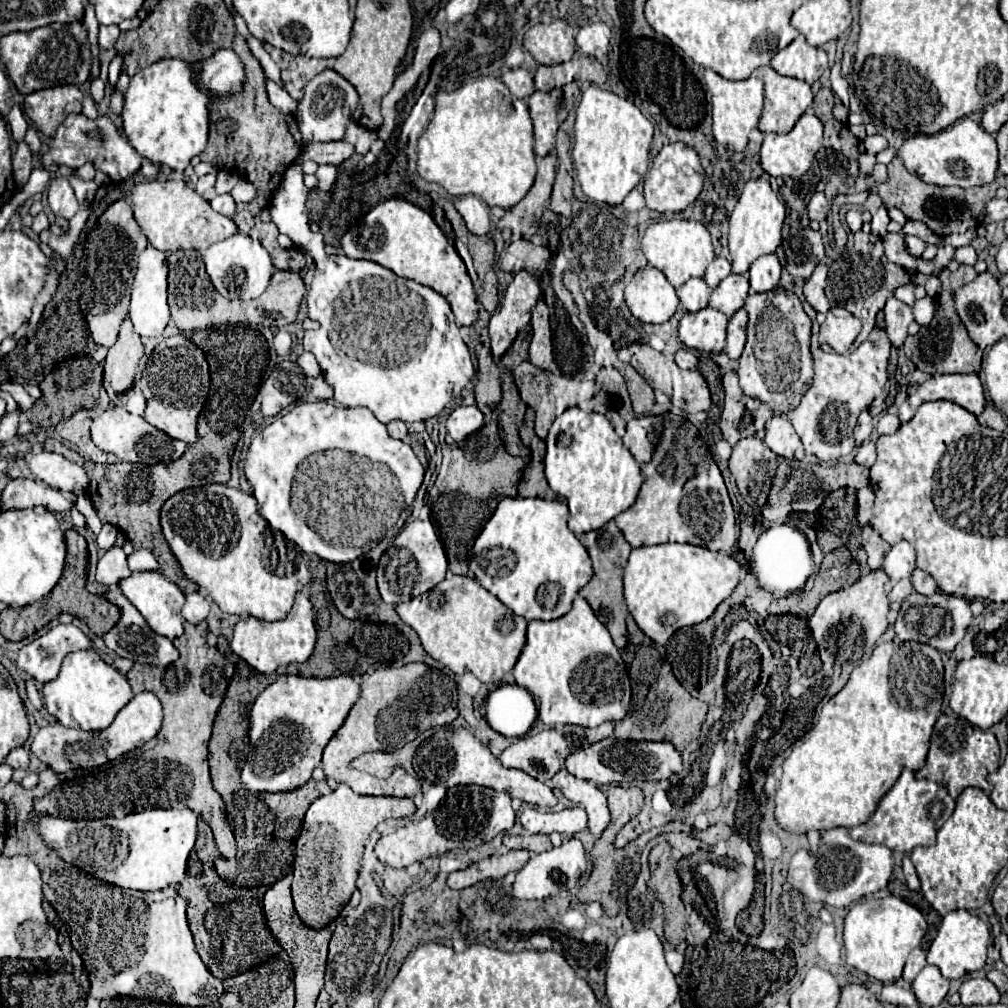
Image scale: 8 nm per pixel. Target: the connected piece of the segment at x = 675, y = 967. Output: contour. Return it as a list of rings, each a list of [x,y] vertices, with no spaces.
[[[680,950],[665,951],[665,958],[667,958],[667,966],[671,968],[673,974],[679,974],[682,971],[684,965],[684,954],[681,954]]]

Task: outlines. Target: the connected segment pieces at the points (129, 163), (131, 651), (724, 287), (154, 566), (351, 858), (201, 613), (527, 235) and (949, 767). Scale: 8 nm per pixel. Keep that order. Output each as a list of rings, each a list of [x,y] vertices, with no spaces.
[[[71,114],[65,118],[65,122],[57,128],[57,134],[55,134],[55,146],[51,144],[51,150],[47,156],[43,156],[43,166],[49,168],[51,164],[59,162],[59,166],[69,166],[69,168],[79,168],[83,166],[85,162],[93,162],[97,170],[109,174],[115,182],[135,174],[141,166],[141,158],[139,154],[135,152],[135,148],[127,142],[127,138],[123,138],[117,128],[113,126],[113,122],[107,118],[107,116],[101,116],[97,118],[95,122],[93,120],[87,120],[83,114]]]
[[[109,590],[107,596],[113,604],[117,604],[121,608],[121,620],[103,636],[109,650],[113,650],[115,654],[119,654],[123,658],[129,658],[133,662],[155,664],[155,666],[169,666],[179,658],[179,650],[173,646],[173,642],[165,636],[163,636],[163,642],[157,642],[157,634],[149,628],[149,624],[141,616],[141,612],[123,594],[119,594],[117,590]]]
[[[729,274],[711,292],[709,306],[721,310],[727,318],[731,318],[743,306],[747,296],[749,296],[749,278],[743,274]]]
[[[139,550],[139,552],[133,552],[133,556],[129,556],[129,568],[133,572],[159,570],[159,562],[155,560],[155,556],[149,550]]]
[[[341,784],[335,792],[317,798],[305,814],[293,864],[295,878],[291,890],[299,918],[317,930],[331,924],[355,892],[357,870],[365,851],[364,842],[376,836],[377,843],[380,838],[379,835],[372,835],[377,824],[411,814],[415,814],[411,798],[359,796],[347,784]]]
[[[199,592],[187,594],[185,606],[183,606],[183,618],[189,624],[199,624],[207,618],[207,614],[209,614],[209,602],[205,600],[205,596]]]
[[[551,150],[545,158],[537,158],[539,170],[537,178],[531,186],[531,190],[525,194],[525,198],[509,208],[505,216],[499,220],[501,230],[511,230],[511,242],[515,240],[529,240],[539,228],[539,218],[547,206],[551,197],[551,186],[555,180],[555,164],[557,164],[557,152]]]
[[[941,714],[935,724],[933,736],[931,736],[931,748],[927,754],[927,762],[919,772],[915,772],[915,776],[945,784],[951,798],[957,798],[967,786],[987,790],[989,788],[987,774],[991,770],[997,770],[997,766],[999,766],[999,746],[991,732],[983,732],[975,728],[965,718]]]

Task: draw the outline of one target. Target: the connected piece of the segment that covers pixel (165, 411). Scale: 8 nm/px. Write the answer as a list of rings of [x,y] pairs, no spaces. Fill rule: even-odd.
[[[179,334],[165,338],[147,358],[141,388],[147,398],[145,420],[171,438],[193,444],[197,434],[197,418],[209,394],[209,364],[203,350],[195,346],[191,338]]]

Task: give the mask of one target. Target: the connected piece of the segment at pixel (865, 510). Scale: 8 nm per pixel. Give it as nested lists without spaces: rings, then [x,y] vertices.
[[[865,486],[861,490],[857,490],[857,520],[861,526],[869,524],[869,518],[871,518],[871,508],[873,508],[873,490],[871,486]]]

